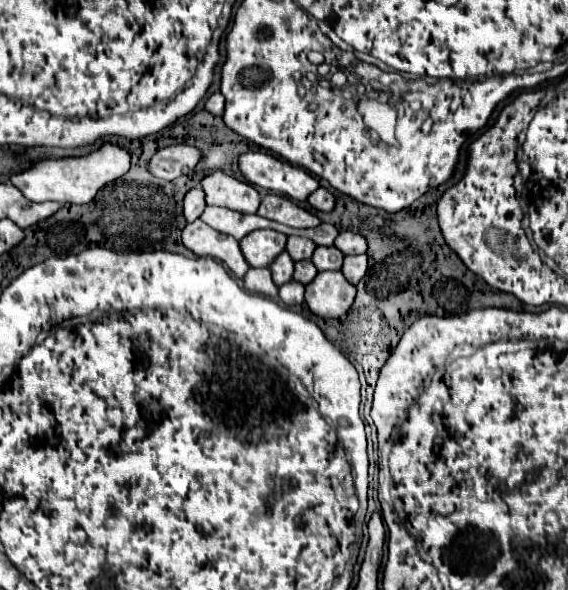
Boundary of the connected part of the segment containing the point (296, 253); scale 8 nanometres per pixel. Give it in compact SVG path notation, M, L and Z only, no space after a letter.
M289 236L285 250L289 252L289 256L295 262L309 260L311 254L313 254L313 250L315 250L315 242L311 242L309 238L301 238L301 236Z

